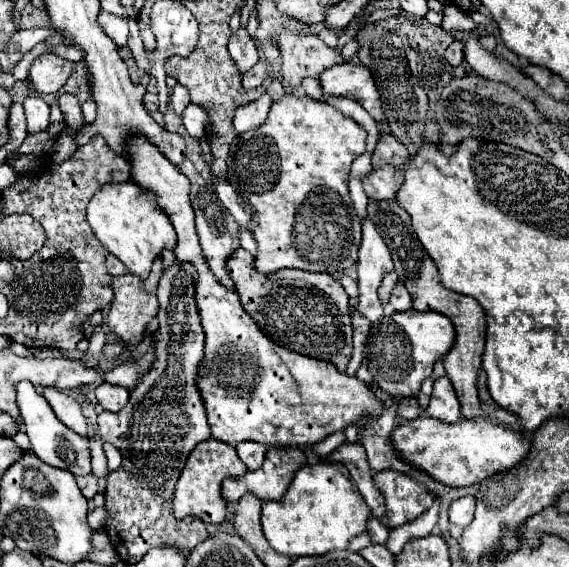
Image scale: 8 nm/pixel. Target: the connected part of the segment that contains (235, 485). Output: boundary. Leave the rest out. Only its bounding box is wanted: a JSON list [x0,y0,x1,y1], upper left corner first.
[222,448,306,502]

